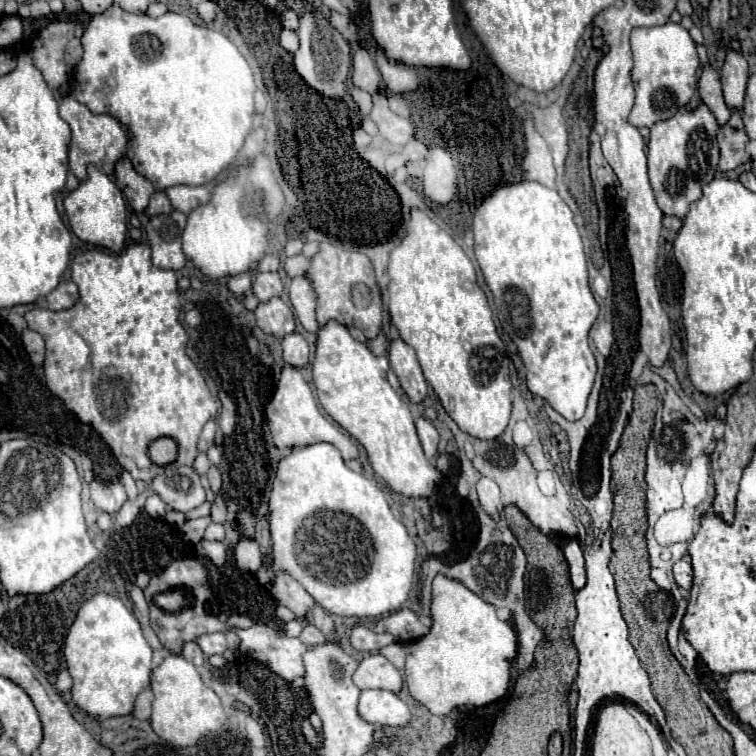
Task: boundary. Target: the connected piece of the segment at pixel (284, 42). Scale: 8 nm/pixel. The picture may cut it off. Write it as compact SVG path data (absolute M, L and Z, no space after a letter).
M282 29L280 33L280 45L290 51L290 53L296 53L298 47L300 47L300 41L298 41L298 33L292 31L292 29Z

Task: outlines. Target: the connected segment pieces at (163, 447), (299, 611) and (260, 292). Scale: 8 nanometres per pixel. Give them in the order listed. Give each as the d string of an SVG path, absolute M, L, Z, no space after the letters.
M160 437L154 443L150 443L148 455L150 455L152 463L156 463L156 465L168 465L168 463L174 463L176 461L178 445L170 437Z
M276 571L274 573L274 579L272 579L272 595L274 595L274 599L278 603L282 603L288 609L292 609L298 619L306 617L306 611L314 605L314 599L286 571Z
M258 271L252 279L252 289L254 289L254 295L258 297L258 301L264 303L264 301L270 301L272 297L280 297L284 283L278 273L260 273Z

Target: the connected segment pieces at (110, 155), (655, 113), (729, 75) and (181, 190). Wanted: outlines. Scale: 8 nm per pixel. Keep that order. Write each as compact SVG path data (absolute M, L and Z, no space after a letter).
M66 95L60 101L60 117L70 125L72 139L68 145L68 161L72 173L84 181L86 179L86 167L92 163L106 175L112 175L114 163L126 153L126 133L122 131L120 123L110 115L94 115L84 105L80 105L74 97Z
M672 21L658 27L634 29L630 43L634 59L630 75L636 91L636 101L628 121L634 127L652 127L656 121L674 117L678 109L694 97L700 79L700 59L696 53L696 43L690 37L688 29Z
M728 51L724 67L720 71L722 79L722 93L724 103L732 111L742 111L744 107L744 95L746 95L746 83L748 83L748 65L742 53Z
M174 185L164 189L164 193L168 195L170 203L174 209L182 211L182 213L190 213L194 207L198 207L200 203L206 203L206 199L210 199L210 191L208 187L192 187L192 185Z

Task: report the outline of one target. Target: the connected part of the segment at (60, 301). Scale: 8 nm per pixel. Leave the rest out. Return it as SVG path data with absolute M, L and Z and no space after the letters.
M66 281L66 283L60 283L48 297L46 297L46 303L48 303L48 309L50 311L66 311L66 309L72 309L78 301L78 287L76 283L72 281Z

